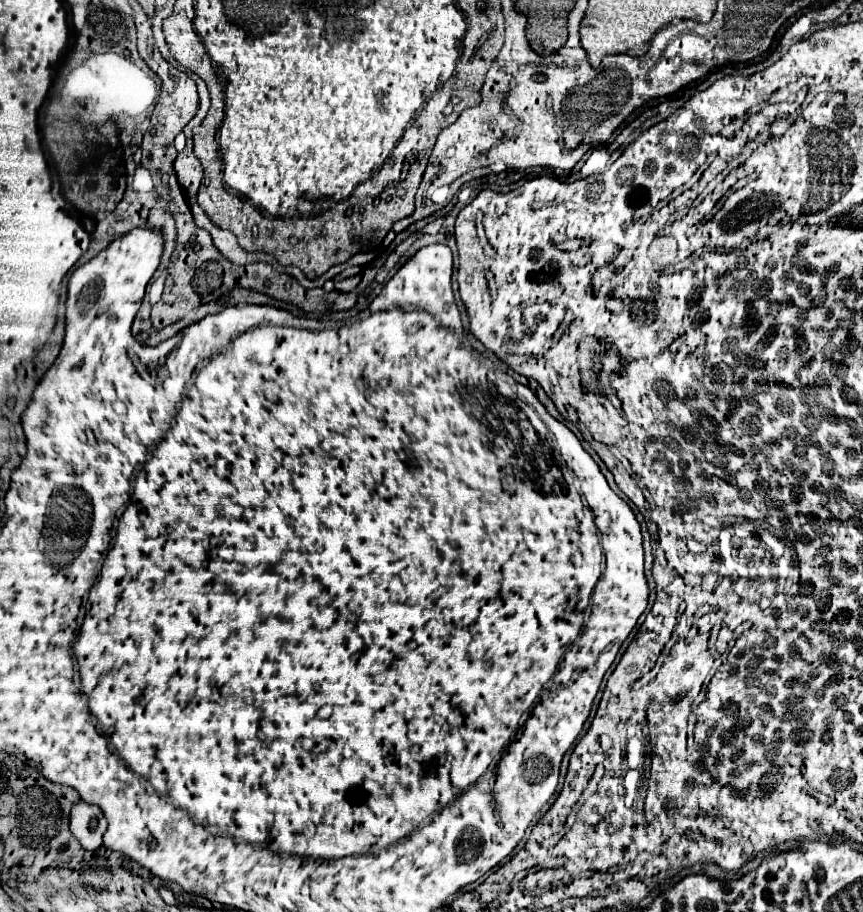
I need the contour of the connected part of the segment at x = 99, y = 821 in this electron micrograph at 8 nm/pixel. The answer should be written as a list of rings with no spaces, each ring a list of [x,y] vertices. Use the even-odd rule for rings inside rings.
[[[81,798],[71,806],[69,828],[85,850],[97,850],[103,844],[107,818],[99,806]]]

